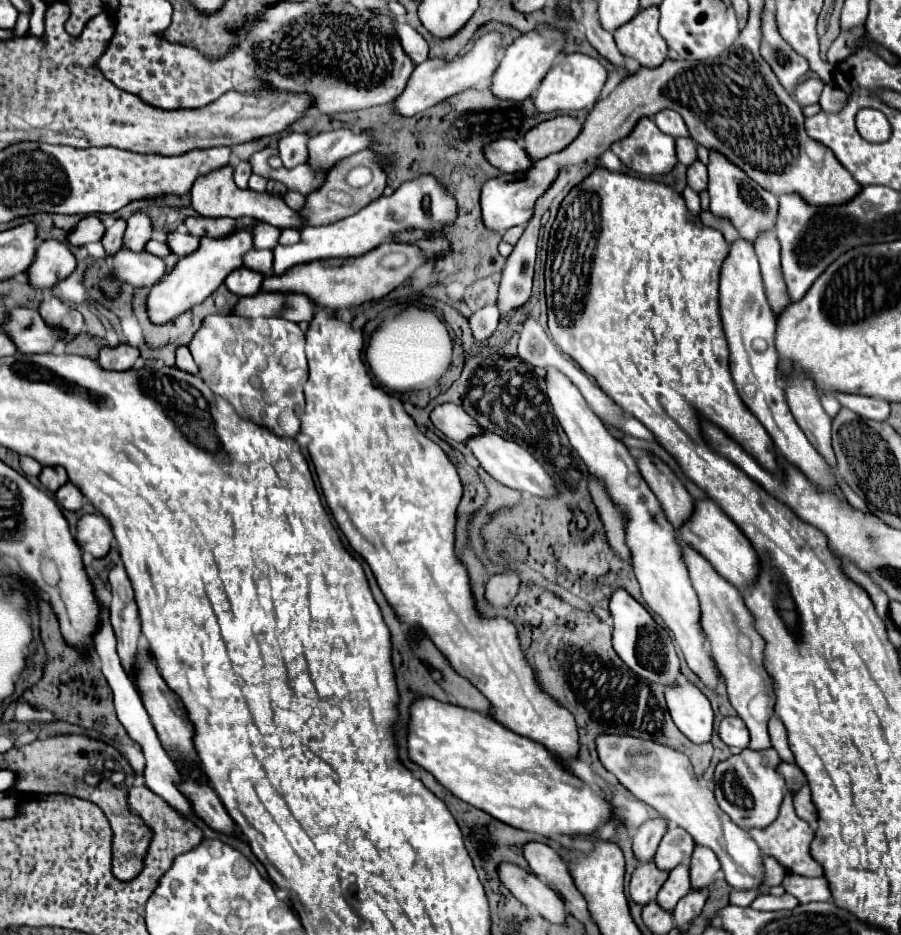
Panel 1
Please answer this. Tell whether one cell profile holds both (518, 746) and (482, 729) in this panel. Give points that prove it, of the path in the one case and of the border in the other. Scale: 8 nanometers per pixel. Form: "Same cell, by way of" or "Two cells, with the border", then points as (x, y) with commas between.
Same cell, by way of (499, 744)

